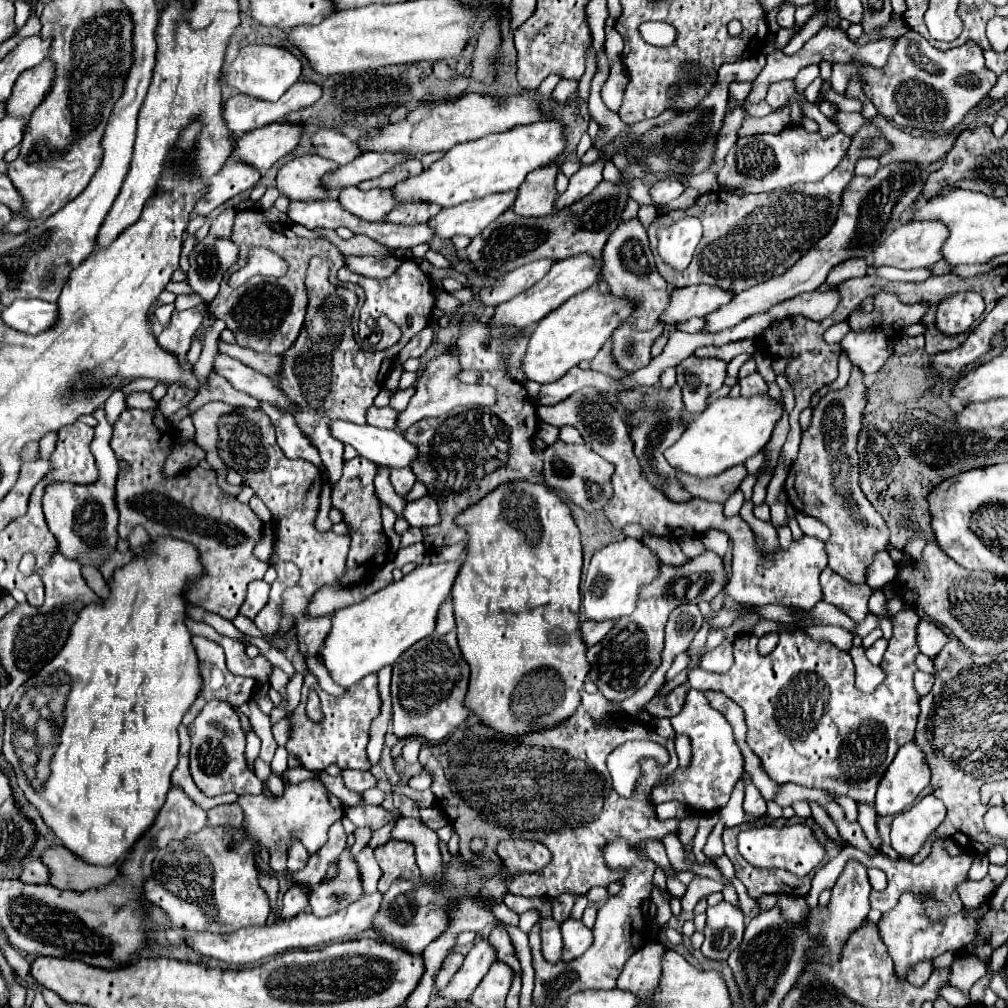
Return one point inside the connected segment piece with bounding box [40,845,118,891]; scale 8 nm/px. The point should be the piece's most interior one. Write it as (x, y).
(66, 872)

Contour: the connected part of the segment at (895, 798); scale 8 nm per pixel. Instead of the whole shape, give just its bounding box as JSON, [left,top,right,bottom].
[876,741,930,815]

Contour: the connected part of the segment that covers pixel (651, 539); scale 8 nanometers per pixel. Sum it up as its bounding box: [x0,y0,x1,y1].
[642,534,689,567]

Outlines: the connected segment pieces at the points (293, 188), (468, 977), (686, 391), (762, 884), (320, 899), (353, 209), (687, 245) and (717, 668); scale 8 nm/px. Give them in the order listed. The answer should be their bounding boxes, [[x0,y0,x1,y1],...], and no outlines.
[[276,153,338,199],[438,939,494,1001],[678,355,726,415],[722,827,810,899],[310,849,362,915],[338,187,394,221],[658,217,702,271],[700,643,732,673]]

